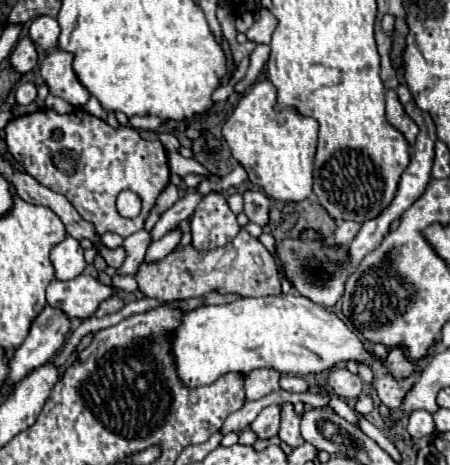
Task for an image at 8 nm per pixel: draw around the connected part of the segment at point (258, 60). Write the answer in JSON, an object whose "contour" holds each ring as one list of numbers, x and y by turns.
{"contour":[[258,45,258,47,252,51,248,73,246,73,246,77,244,77,242,81,238,81,238,83,234,85,234,93,238,93,238,95,244,93,244,91,256,81,256,77,260,75,260,71,262,71,266,59,268,59,268,53,270,53,270,47,268,47,268,45]]}

